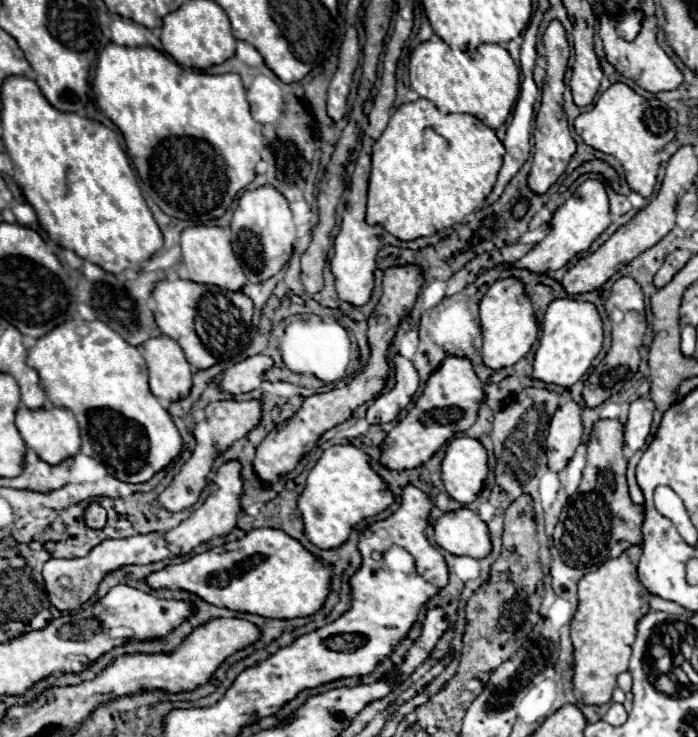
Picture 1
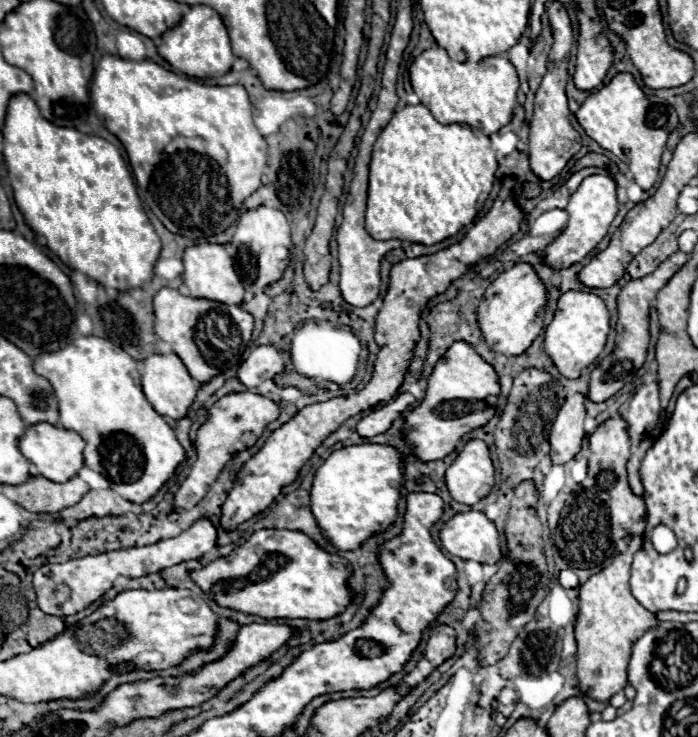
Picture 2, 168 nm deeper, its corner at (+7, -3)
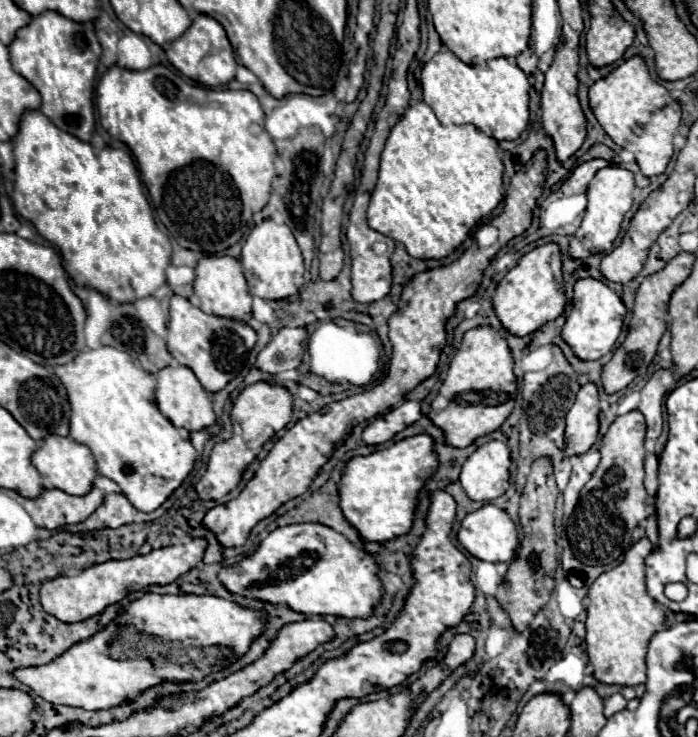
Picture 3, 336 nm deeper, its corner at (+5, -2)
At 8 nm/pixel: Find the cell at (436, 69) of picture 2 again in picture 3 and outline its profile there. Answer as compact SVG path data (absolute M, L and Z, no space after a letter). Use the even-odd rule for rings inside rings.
M448 49L438 51L420 73L424 103L432 107L442 125L476 125L486 135L502 141L516 139L528 125L528 77L506 57L490 59L484 67L466 65Z

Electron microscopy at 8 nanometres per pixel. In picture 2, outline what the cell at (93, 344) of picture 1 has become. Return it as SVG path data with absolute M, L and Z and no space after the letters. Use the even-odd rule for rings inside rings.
M78 336L66 348L50 354L42 354L34 360L34 368L40 376L50 380L60 404L60 426L74 430L86 442L84 462L94 472L110 480L110 486L122 498L144 504L172 478L178 464L184 460L186 450L178 442L172 426L150 406L142 392L140 384L140 364L126 354L120 346L96 338L96 336Z

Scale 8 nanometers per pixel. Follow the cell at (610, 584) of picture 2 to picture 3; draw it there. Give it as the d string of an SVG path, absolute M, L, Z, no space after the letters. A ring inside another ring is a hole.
M648 537L634 543L626 559L602 573L588 591L588 619L586 619L586 645L588 659L594 667L594 677L606 685L622 685L634 687L646 681L646 647L650 637L664 629L664 611L662 607L648 597L644 583L644 559L652 551L652 543Z

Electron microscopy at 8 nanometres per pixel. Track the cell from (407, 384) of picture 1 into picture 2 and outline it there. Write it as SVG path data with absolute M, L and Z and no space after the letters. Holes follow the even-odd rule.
M402 392L398 394L394 400L390 400L388 404L380 406L380 408L374 408L372 412L368 412L360 422L358 422L358 428L356 432L362 436L362 438L372 438L372 436L378 436L378 434L384 434L392 422L414 402L414 396L408 394L408 392Z

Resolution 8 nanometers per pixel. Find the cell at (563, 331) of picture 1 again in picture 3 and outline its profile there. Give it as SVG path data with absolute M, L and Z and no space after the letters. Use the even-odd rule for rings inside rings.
M580 279L574 285L572 309L562 327L562 339L568 343L572 353L582 361L594 361L608 355L622 331L626 307L622 299L598 279Z

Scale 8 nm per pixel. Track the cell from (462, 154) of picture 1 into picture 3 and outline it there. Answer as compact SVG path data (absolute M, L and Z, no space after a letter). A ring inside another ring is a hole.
M412 103L386 139L386 147L380 157L378 183L368 207L368 225L374 231L404 243L412 257L442 259L478 227L482 217L498 207L502 201L502 173L504 165L500 159L498 141L494 137L488 137L470 123L442 125L426 103Z

